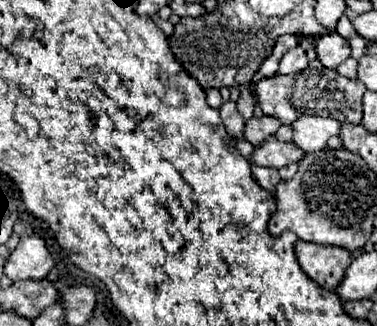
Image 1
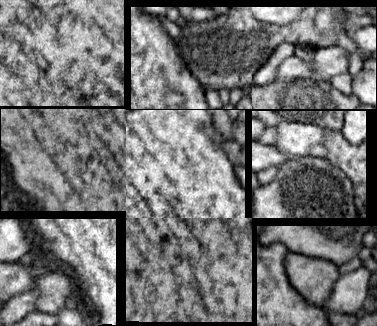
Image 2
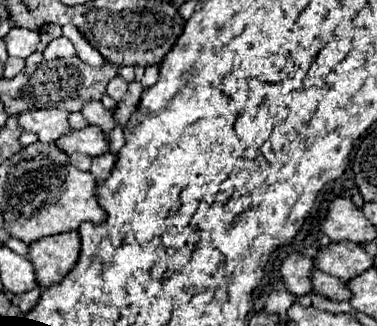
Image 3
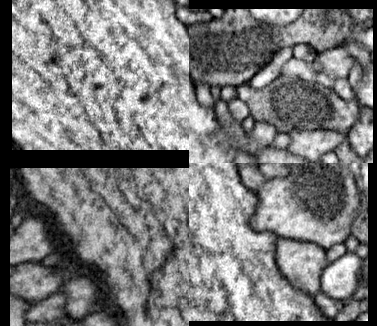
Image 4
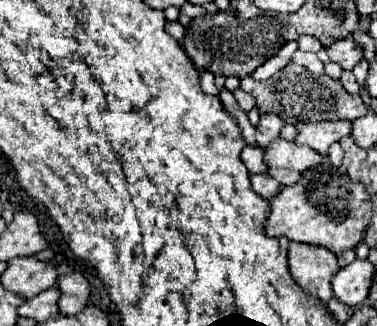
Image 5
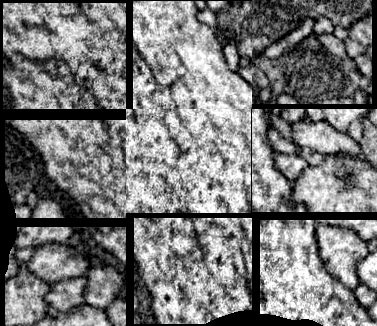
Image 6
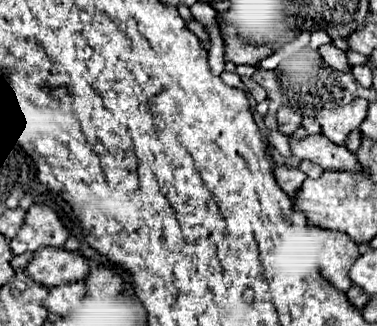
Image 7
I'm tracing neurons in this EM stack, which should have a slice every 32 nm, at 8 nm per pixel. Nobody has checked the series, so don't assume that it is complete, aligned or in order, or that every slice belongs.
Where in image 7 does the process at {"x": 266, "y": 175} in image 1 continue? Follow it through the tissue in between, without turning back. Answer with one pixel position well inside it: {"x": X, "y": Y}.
{"x": 289, "y": 179}

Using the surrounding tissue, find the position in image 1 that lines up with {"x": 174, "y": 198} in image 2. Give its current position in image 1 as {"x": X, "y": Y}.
{"x": 195, "y": 203}

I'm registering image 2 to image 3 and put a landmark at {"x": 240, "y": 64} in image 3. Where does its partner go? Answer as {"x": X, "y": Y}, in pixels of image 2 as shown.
{"x": 116, "y": 76}

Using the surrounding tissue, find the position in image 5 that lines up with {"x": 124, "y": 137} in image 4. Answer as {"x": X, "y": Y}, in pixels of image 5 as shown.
{"x": 112, "y": 150}

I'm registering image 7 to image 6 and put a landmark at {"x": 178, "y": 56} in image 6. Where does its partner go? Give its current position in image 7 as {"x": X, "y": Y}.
{"x": 162, "y": 66}

